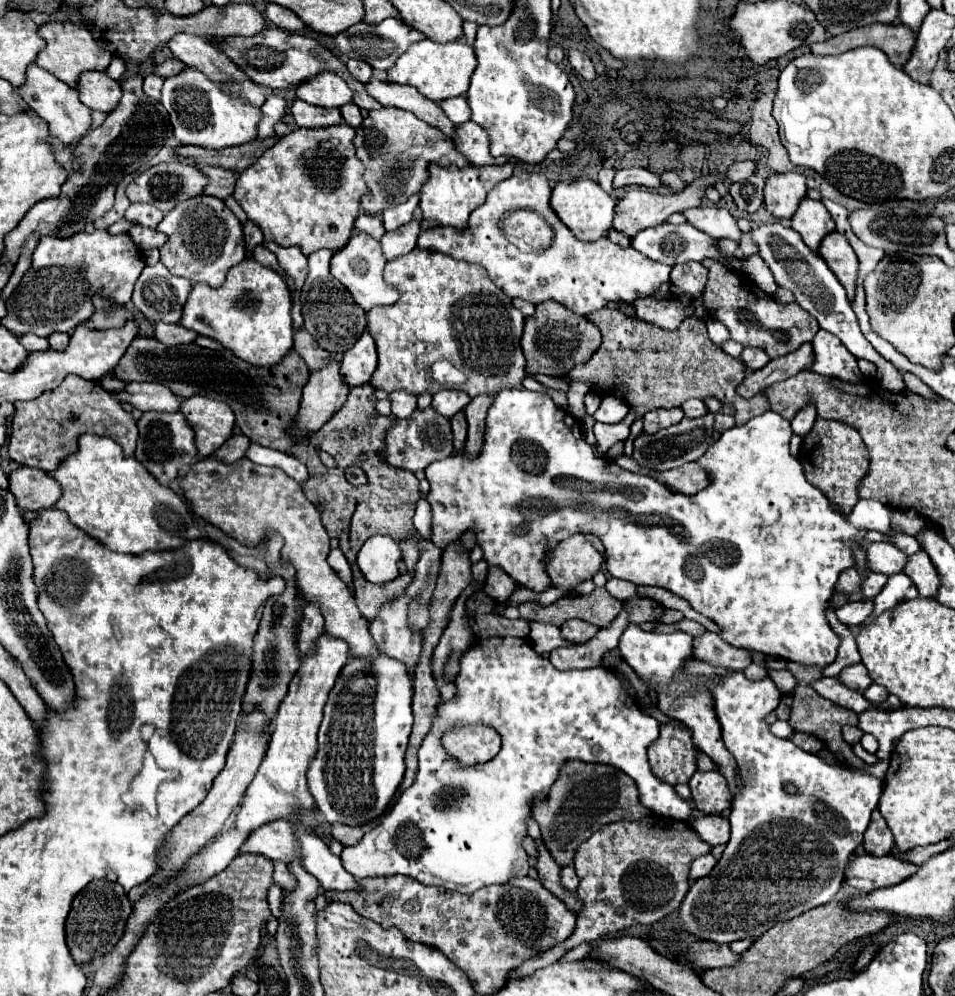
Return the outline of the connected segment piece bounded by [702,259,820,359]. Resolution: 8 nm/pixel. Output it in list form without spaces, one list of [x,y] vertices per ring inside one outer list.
[[[706,259],[702,261],[702,265],[708,269],[708,283],[702,293],[706,311],[710,317],[714,315],[718,321],[722,321],[728,327],[730,337],[740,345],[760,347],[768,353],[770,359],[776,359],[796,351],[800,345],[810,343],[814,339],[820,327],[816,319],[808,315],[808,311],[798,307],[798,303],[782,305],[774,301],[764,291],[758,291],[758,287],[754,287],[754,281],[750,277],[746,277],[744,273],[730,271],[718,265],[718,261]]]

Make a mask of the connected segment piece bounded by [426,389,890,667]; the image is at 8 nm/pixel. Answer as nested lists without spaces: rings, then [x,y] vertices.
[[[504,389],[504,391],[500,391],[496,395],[492,407],[488,409],[484,443],[482,443],[482,449],[480,449],[478,457],[472,459],[472,457],[464,457],[462,453],[456,453],[452,457],[434,461],[434,463],[430,463],[430,467],[426,467],[426,479],[430,483],[430,491],[426,493],[426,501],[432,507],[432,527],[430,527],[432,535],[430,535],[430,541],[436,547],[446,549],[452,541],[458,541],[464,531],[474,531],[476,533],[476,541],[480,543],[480,547],[484,551],[482,559],[488,563],[488,567],[500,567],[518,585],[524,585],[530,591],[546,591],[546,589],[552,587],[550,581],[548,581],[550,577],[546,573],[546,553],[552,553],[554,547],[562,539],[566,539],[566,537],[570,537],[574,533],[590,533],[590,531],[594,531],[596,537],[604,543],[604,549],[606,549],[606,569],[608,569],[610,577],[624,579],[624,581],[630,581],[634,585],[662,587],[662,589],[668,589],[668,591],[684,597],[692,605],[692,609],[696,609],[704,617],[712,619],[720,627],[720,631],[724,633],[724,641],[726,643],[730,643],[730,645],[734,645],[738,649],[758,651],[758,653],[764,653],[764,655],[778,655],[778,657],[782,657],[786,661],[796,661],[800,665],[826,667],[826,665],[834,663],[834,659],[838,655],[838,647],[840,647],[840,637],[832,631],[832,627],[828,625],[826,615],[824,615],[824,609],[828,607],[828,599],[830,599],[830,595],[834,591],[834,585],[836,585],[840,573],[844,569],[848,569],[848,567],[854,567],[854,549],[864,543],[866,533],[868,531],[880,531],[880,533],[888,533],[890,531],[890,509],[886,509],[886,505],[882,505],[880,501],[860,499],[858,505],[852,509],[852,513],[848,517],[844,517],[844,515],[840,515],[838,511],[832,509],[828,497],[818,487],[810,485],[808,481],[802,487],[802,479],[790,479],[790,487],[800,487],[794,493],[792,503],[776,503],[774,499],[772,501],[764,499],[766,491],[774,491],[774,489],[782,487],[782,483],[786,483],[786,455],[790,455],[790,449],[788,449],[790,437],[792,437],[790,421],[784,419],[782,415],[774,413],[774,411],[766,411],[766,413],[758,415],[758,417],[750,419],[742,427],[732,427],[728,433],[722,433],[722,437],[716,443],[712,443],[712,447],[706,451],[706,455],[698,461],[698,463],[702,463],[702,467],[706,467],[708,475],[714,477],[714,481],[708,487],[724,487],[724,489],[702,489],[696,495],[684,495],[684,493],[672,491],[668,485],[660,483],[658,479],[654,479],[650,475],[630,473],[630,471],[618,467],[614,461],[598,459],[594,449],[590,449],[590,445],[584,441],[584,437],[580,433],[580,423],[570,413],[558,409],[548,395],[542,395],[542,393],[536,393],[536,391],[528,391],[528,389]]]

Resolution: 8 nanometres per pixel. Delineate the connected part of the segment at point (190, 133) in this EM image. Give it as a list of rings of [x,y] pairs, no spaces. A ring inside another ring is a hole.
[[[188,67],[182,75],[168,77],[162,87],[162,105],[170,115],[174,137],[182,145],[200,145],[206,149],[222,149],[256,139],[260,109],[244,101],[234,101],[222,87],[212,83],[204,73]]]

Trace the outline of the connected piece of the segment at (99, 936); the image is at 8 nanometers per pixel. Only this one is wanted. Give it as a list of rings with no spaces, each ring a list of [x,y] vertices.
[[[98,879],[98,883],[96,881],[88,883],[86,889],[82,889],[74,897],[70,915],[66,919],[66,941],[74,961],[86,963],[96,953],[102,955],[110,951],[118,943],[118,939],[124,935],[130,913],[132,913],[132,905],[128,901],[126,891],[118,883],[110,883],[106,879]]]

